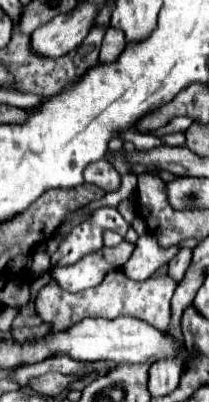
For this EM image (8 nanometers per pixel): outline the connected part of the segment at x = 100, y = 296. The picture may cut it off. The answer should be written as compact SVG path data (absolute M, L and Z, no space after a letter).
M118 269L110 271L106 275L106 281L102 281L98 287L80 293L68 293L60 289L56 281L50 281L36 299L36 311L46 323L52 323L52 331L66 331L84 317L116 319L122 315L148 321L158 331L166 331L170 323L170 297L172 297L172 279L168 275L150 277L146 281L130 281Z

